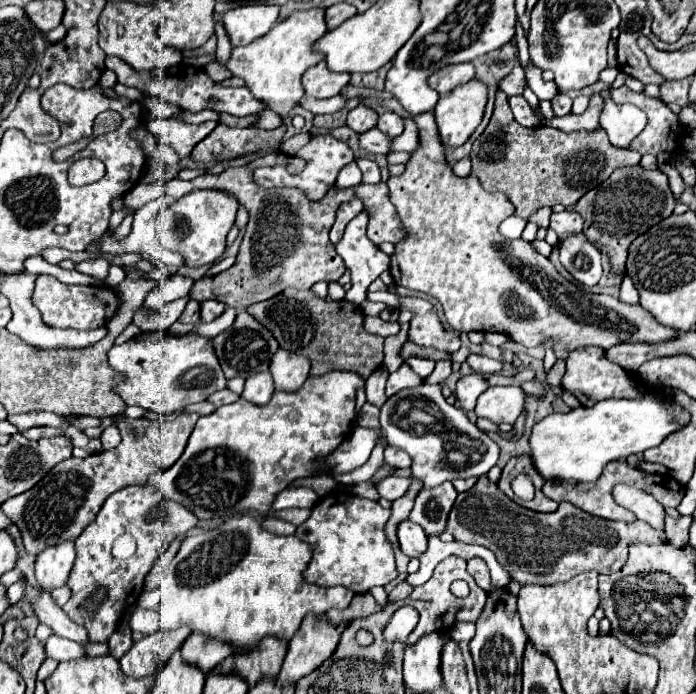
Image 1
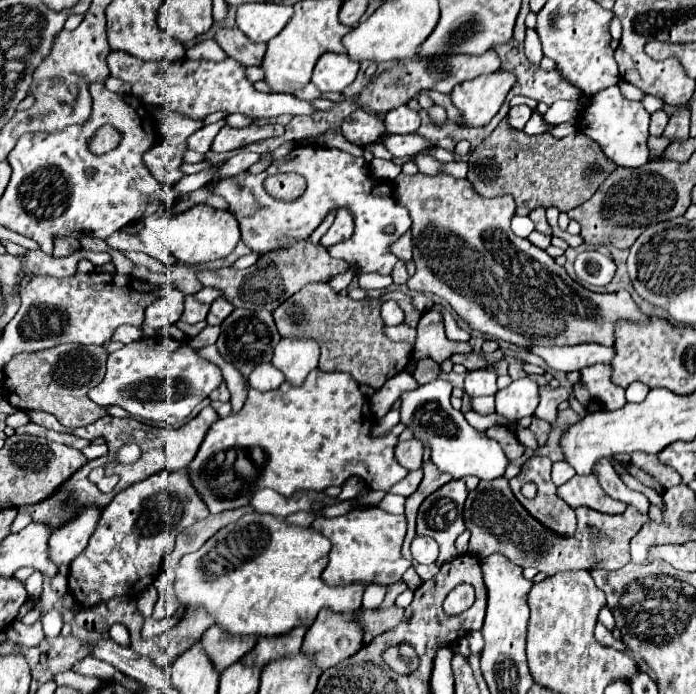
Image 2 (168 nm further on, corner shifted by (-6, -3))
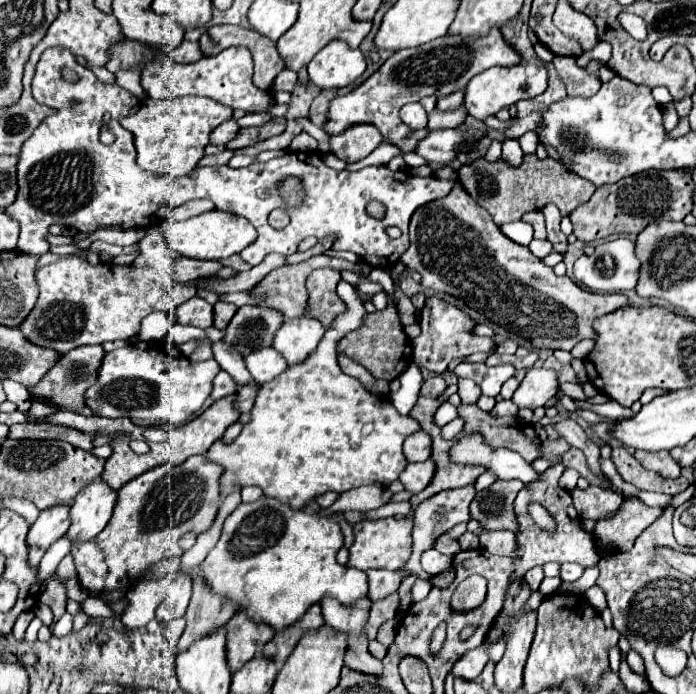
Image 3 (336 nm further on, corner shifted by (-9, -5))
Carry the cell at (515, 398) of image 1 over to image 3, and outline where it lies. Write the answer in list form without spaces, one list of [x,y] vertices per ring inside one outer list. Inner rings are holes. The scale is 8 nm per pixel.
[[[532,367],[528,369],[512,401],[518,407],[536,409],[536,407],[542,407],[550,397],[554,397],[556,391],[558,391],[558,371],[544,369],[544,367],[542,369]]]

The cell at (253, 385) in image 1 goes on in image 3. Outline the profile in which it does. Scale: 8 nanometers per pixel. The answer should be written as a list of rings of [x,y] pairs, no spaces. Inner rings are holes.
[[[272,345],[268,349],[256,349],[256,353],[248,353],[248,357],[244,357],[244,365],[260,385],[276,379],[288,367],[284,357],[280,357]]]

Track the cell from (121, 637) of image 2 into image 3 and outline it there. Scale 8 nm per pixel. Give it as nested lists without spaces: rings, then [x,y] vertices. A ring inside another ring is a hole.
[[[168,579],[160,581],[138,581],[136,587],[132,587],[126,593],[128,607],[122,613],[122,623],[126,629],[138,629],[154,619],[156,603],[164,599],[168,591]]]

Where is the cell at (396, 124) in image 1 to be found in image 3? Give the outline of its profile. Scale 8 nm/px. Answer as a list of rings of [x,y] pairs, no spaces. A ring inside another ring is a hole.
[[[408,103],[400,109],[400,117],[402,121],[410,127],[410,129],[424,129],[426,123],[428,123],[428,117],[426,117],[426,111],[420,103]]]

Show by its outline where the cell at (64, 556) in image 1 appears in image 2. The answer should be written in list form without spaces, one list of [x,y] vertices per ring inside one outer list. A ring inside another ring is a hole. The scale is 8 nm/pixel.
[[[89,507],[79,517],[75,517],[71,523],[67,523],[61,529],[51,533],[51,539],[49,539],[49,559],[57,567],[71,565],[71,561],[79,553],[83,553],[91,533],[95,531],[99,515],[101,515],[101,511],[97,507]]]

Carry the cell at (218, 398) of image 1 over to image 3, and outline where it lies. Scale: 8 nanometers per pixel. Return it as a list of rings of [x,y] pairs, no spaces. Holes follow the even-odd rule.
[[[220,371],[216,377],[214,377],[214,389],[210,393],[210,397],[216,401],[216,399],[222,399],[226,395],[232,395],[238,391],[238,385],[232,381],[232,377],[226,373],[226,371]]]

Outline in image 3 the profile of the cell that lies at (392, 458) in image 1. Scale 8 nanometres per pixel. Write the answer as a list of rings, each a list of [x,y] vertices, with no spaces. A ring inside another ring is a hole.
[[[420,429],[416,433],[412,433],[410,437],[406,437],[404,441],[404,455],[410,463],[418,463],[418,461],[426,461],[432,453],[432,439]]]

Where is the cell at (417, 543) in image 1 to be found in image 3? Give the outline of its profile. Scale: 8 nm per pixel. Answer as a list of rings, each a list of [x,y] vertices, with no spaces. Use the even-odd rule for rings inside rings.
[[[430,549],[426,553],[422,553],[422,567],[428,575],[440,575],[442,571],[446,571],[452,565],[452,559],[438,553],[436,549]]]

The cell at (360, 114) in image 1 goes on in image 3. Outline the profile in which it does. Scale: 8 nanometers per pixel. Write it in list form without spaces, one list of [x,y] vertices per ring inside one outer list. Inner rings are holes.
[[[356,125],[346,133],[330,139],[330,153],[346,163],[354,163],[370,155],[382,143],[382,135],[372,125]]]

